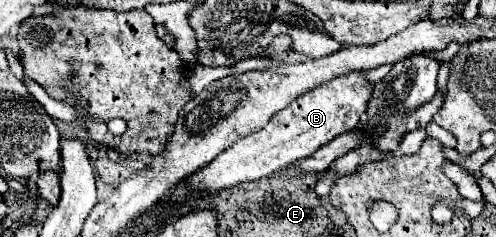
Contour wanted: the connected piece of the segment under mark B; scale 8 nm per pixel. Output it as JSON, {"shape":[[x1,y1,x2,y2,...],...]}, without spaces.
{"shape":[[352,72,342,78,334,78,328,84,306,92,304,96,296,98,288,108,280,110,270,118,266,128,246,138,240,138,220,156,216,156,210,164,202,166,188,178,188,184,194,186,196,192,210,194,222,188,232,188,240,182,258,180,270,176,278,170,292,166,296,160,304,156,312,156,322,144,328,144,336,136,350,132,358,126,360,118,368,108,368,100,372,96,372,82,366,80,364,72]]}

